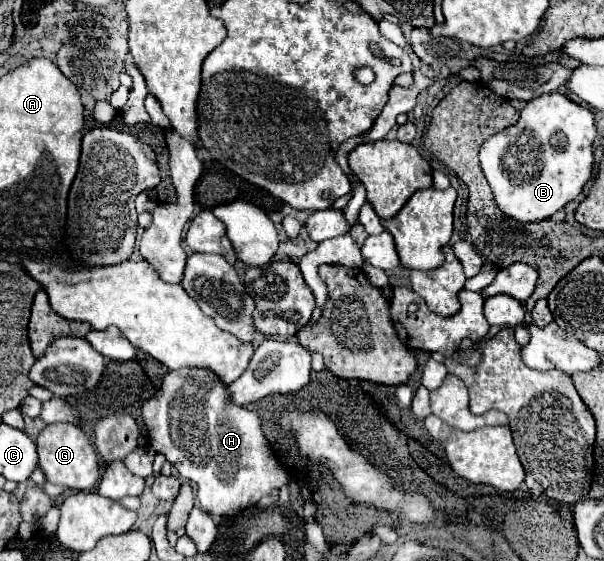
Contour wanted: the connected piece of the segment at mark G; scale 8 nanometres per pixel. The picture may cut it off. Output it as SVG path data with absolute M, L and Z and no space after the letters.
M53 423L41 429L37 441L37 455L39 467L45 473L45 479L55 485L65 485L75 491L93 491L99 479L99 459L89 441L89 437L71 423Z

